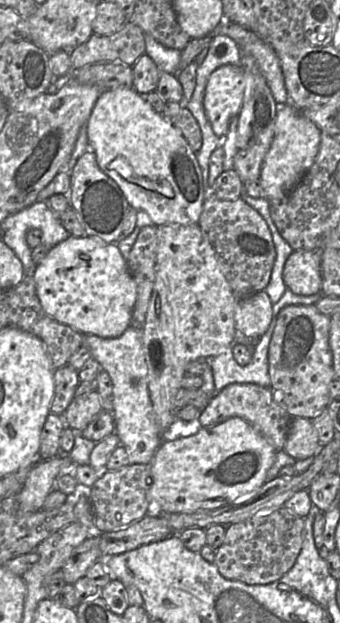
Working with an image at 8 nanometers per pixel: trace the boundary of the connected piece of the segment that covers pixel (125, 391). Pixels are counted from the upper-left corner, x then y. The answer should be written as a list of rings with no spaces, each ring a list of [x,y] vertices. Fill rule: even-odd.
[[[129,326],[122,335],[114,338],[104,338],[93,334],[83,335],[83,344],[89,348],[92,357],[100,363],[101,368],[109,373],[112,380],[114,394],[113,417],[115,424],[115,431],[113,433],[118,435],[120,445],[125,447],[129,458],[129,464],[149,464],[162,441],[190,436],[199,431],[202,426],[199,418],[195,418],[191,421],[175,420],[168,430],[162,435],[160,434],[159,427],[155,421],[153,406],[148,390],[148,374],[142,342],[142,330]]]

